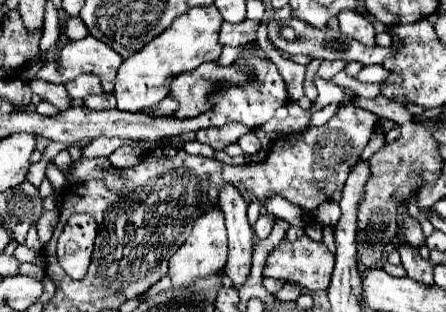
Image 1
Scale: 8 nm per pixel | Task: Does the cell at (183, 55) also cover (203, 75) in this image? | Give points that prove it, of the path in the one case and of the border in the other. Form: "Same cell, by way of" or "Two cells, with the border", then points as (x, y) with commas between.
Two cells, with the border (169, 97), (169, 89), (171, 89), (172, 80), (175, 77), (181, 73), (187, 73), (187, 71), (196, 69), (205, 63), (215, 62)

